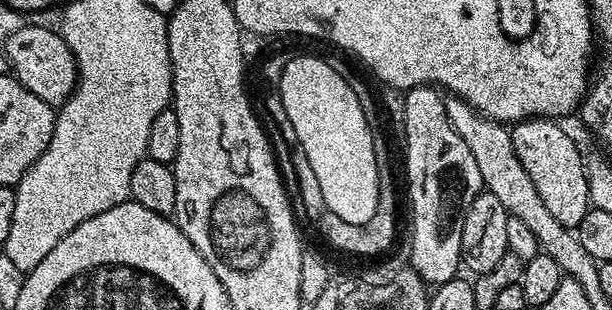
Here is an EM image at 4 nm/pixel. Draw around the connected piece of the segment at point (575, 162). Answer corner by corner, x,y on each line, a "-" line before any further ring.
554,118
520,120
513,125
510,137
516,158
528,172
528,178
536,194
540,194
540,202
544,202
548,208
548,214
552,214
552,218
565,228
574,230
592,207
586,181
586,164
573,138
558,124
561,123

